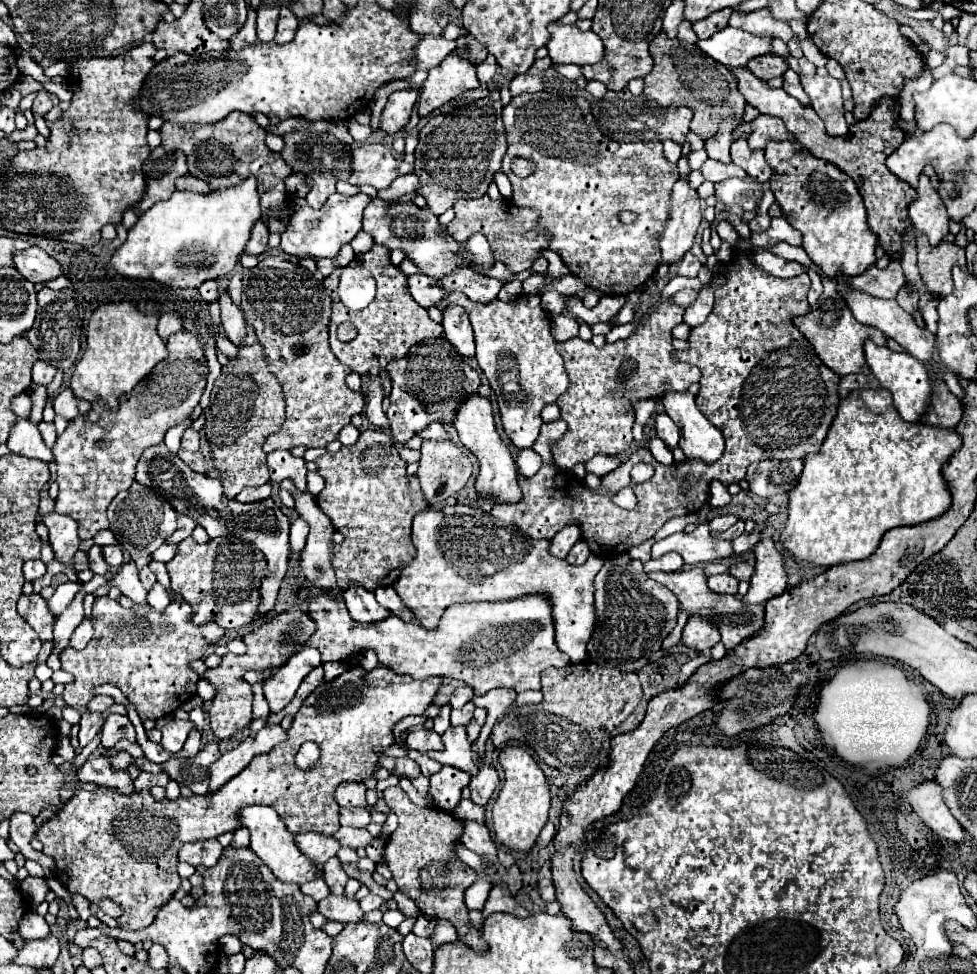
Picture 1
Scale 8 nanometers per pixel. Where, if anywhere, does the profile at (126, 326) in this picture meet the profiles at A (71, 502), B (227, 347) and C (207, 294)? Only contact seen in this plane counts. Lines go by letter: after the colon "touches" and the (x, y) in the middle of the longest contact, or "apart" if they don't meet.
A: touches (117, 402)
B: apart
C: apart

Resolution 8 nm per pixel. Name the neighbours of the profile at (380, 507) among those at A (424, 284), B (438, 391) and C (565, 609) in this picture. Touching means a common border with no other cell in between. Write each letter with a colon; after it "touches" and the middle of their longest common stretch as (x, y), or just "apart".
A: apart
B: touches (392, 437)
C: touches (412, 542)

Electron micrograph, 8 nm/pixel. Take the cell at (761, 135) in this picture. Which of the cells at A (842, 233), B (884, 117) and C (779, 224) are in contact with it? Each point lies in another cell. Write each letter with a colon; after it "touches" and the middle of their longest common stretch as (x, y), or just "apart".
A: touches (778, 140)
B: touches (783, 123)
C: apart

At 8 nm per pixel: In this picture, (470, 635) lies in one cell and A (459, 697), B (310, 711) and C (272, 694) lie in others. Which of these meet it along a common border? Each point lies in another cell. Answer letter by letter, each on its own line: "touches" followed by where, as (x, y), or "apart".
A: touches (472, 688)
B: touches (407, 674)
C: touches (318, 650)

